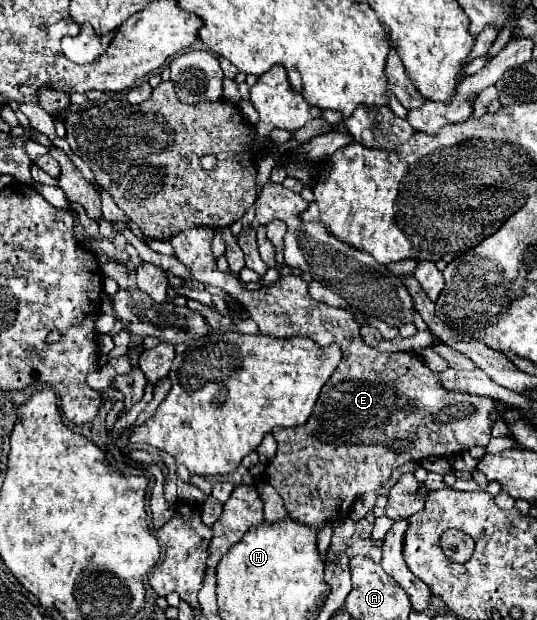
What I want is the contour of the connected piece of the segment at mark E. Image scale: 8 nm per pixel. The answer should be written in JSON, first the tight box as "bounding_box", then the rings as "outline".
{"bounding_box":[170,227,502,531],"outline":[[[194,227],[178,233],[170,239],[176,257],[190,267],[192,279],[220,287],[232,299],[236,299],[248,315],[258,323],[262,335],[270,337],[308,337],[318,345],[336,343],[342,349],[342,361],[334,375],[322,387],[318,401],[310,419],[304,425],[282,429],[276,427],[272,435],[276,437],[278,451],[276,457],[266,467],[266,481],[278,491],[284,501],[290,517],[314,531],[320,531],[326,525],[338,523],[350,515],[354,501],[364,493],[378,493],[390,479],[390,475],[404,465],[406,461],[422,461],[424,457],[438,455],[448,457],[458,451],[468,451],[474,445],[488,445],[490,441],[490,423],[502,415],[502,405],[494,403],[490,397],[474,397],[460,391],[448,391],[438,381],[438,375],[428,369],[428,365],[420,359],[418,353],[412,351],[396,351],[386,353],[376,347],[364,343],[360,335],[360,323],[350,319],[350,313],[344,309],[330,307],[322,301],[316,301],[308,293],[308,283],[300,275],[280,277],[278,283],[258,289],[246,291],[240,287],[240,281],[232,275],[220,273],[214,265],[212,243],[214,231],[208,227]]]}

